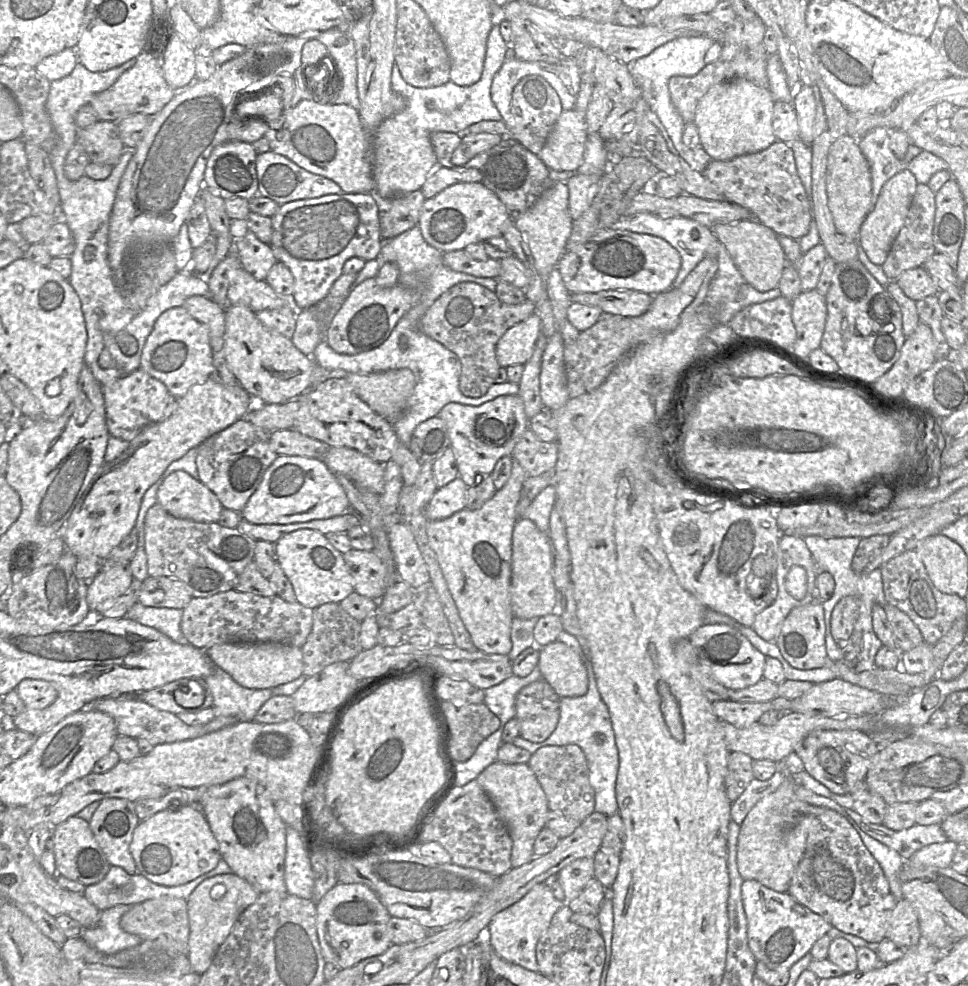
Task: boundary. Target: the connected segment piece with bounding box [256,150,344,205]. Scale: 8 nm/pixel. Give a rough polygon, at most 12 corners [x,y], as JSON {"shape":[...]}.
{"shape":[[272,150],[257,154],[258,195],[279,205],[344,193]]}

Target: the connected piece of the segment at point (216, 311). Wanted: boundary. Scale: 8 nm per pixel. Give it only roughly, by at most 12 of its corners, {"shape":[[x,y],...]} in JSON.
{"shape":[[191,296],[182,305],[222,352],[225,309],[210,297]]}

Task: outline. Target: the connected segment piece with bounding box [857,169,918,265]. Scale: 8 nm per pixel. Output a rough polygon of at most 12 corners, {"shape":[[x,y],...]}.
{"shape":[[907,169],[883,185],[857,241],[885,262],[917,185]]}

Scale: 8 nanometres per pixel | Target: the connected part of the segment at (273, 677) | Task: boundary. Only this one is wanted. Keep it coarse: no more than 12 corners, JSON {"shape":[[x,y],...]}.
{"shape":[[277,642],[213,645],[216,668],[247,689],[303,675],[302,649]]}

